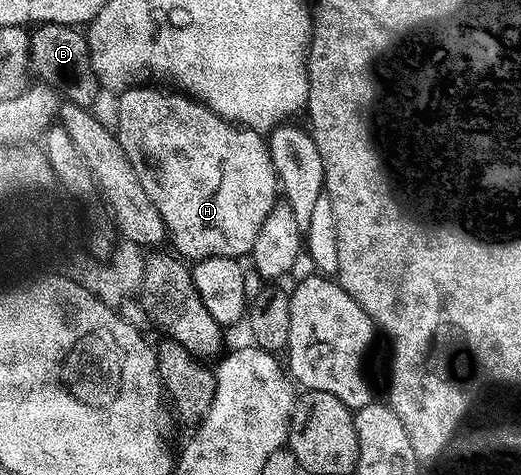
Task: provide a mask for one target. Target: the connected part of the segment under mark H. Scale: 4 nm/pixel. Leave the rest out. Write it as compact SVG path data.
M134 84L129 87L127 90L120 91L119 97L121 98L117 102L117 126L115 125L115 133L117 139L119 140L119 144L123 148L123 152L127 152L127 160L131 160L131 168L135 168L135 176L139 180L139 184L143 184L143 192L147 192L147 196L151 200L151 204L155 206L157 211L159 212L159 216L163 220L163 224L165 225L165 233L167 235L168 241L171 243L173 241L172 249L176 251L178 255L182 259L185 260L200 260L203 258L236 258L238 260L244 259L245 257L252 255L253 245L255 244L255 236L259 236L259 228L263 226L263 220L267 218L269 213L271 212L271 208L275 203L279 201L279 183L277 180L277 170L271 164L271 156L269 155L269 147L267 145L266 139L262 137L258 131L249 129L248 126L238 126L236 122L228 122L225 118L220 118L214 110L211 108L207 108L202 104L202 102L198 102L196 98L190 98L188 94L184 92L178 92L173 88L165 88L169 90L160 90L157 86L141 86L142 84Z

